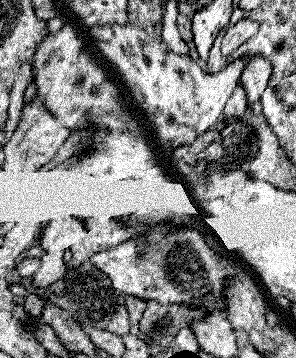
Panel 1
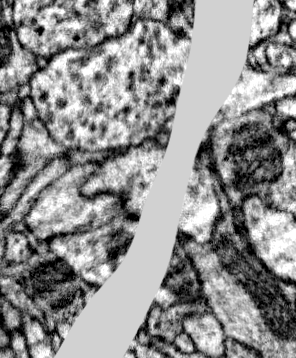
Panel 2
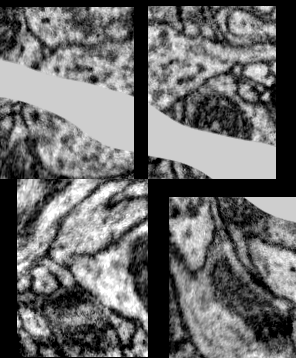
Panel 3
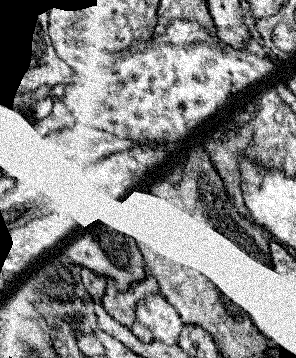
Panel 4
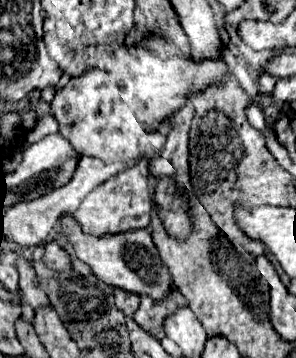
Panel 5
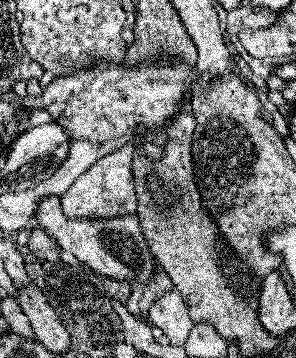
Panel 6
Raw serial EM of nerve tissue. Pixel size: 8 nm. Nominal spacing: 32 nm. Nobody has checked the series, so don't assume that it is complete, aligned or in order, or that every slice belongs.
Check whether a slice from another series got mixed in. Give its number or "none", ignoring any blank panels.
none

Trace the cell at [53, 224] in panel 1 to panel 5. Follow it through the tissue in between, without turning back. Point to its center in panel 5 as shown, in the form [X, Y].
[125, 204]

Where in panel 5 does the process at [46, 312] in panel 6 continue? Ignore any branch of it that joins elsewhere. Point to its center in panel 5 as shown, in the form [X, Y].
[64, 352]

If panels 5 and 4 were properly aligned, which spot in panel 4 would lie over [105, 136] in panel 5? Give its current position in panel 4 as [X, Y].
[116, 112]

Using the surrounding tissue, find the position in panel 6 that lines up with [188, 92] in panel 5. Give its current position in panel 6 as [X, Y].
[191, 101]

